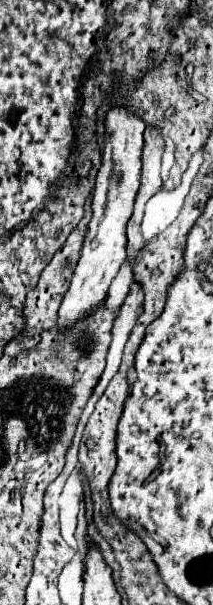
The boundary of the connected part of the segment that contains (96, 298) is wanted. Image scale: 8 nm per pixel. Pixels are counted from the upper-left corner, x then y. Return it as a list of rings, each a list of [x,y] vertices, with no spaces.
[[[114,108],[106,114],[106,146],[102,152],[102,166],[96,176],[94,200],[92,200],[92,220],[88,224],[84,244],[80,250],[80,260],[74,268],[74,278],[62,300],[58,324],[68,328],[82,316],[90,314],[96,304],[100,304],[110,288],[110,282],[118,274],[118,268],[126,260],[126,224],[132,216],[134,200],[140,188],[140,170],[142,170],[142,134],[146,130],[144,122],[132,116],[128,110]]]

